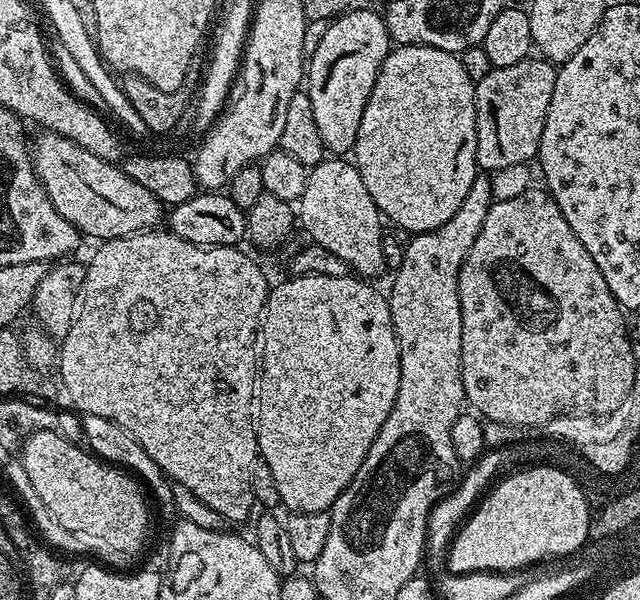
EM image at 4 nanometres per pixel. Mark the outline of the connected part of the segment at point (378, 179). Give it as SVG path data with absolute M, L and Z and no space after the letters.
M423 44L395 47L380 66L368 106L364 106L364 118L360 118L352 163L360 178L364 178L364 187L372 194L378 211L406 234L431 232L444 226L460 210L460 202L464 202L472 182L480 175L476 162L475 83L455 53Z

